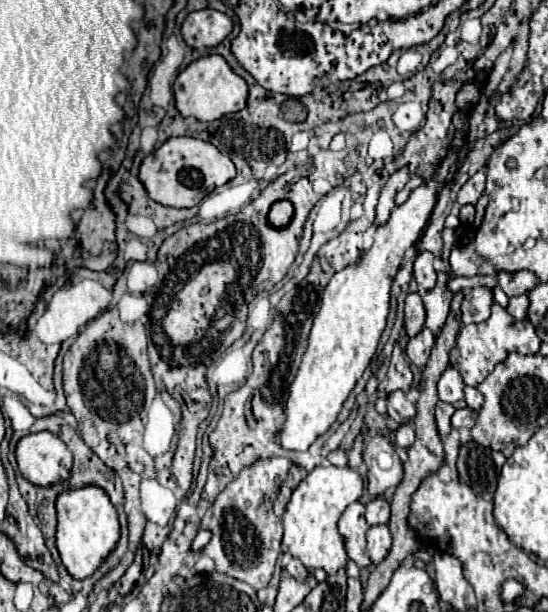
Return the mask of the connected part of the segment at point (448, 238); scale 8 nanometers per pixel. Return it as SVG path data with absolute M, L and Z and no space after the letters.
M444 228L442 231L442 239L443 239L443 248L442 248L442 260L445 265L446 272L451 272L451 267L449 264L449 256L452 247L457 243L457 239L454 231L450 228Z

